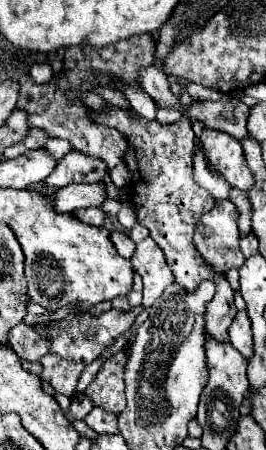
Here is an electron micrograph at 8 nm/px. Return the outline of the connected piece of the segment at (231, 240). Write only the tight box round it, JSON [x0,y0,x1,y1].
[194,200,244,274]

